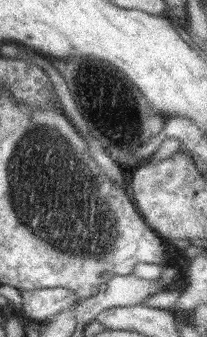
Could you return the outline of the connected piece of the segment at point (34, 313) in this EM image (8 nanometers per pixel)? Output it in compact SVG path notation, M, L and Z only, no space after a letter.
M63 287L19 291L23 314L35 321L48 320L79 300L73 290Z

